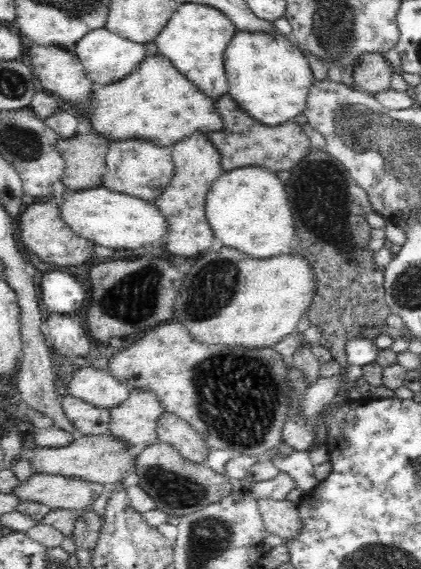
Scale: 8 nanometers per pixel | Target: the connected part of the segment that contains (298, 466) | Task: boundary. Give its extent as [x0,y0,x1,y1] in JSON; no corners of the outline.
[269,450,320,494]

